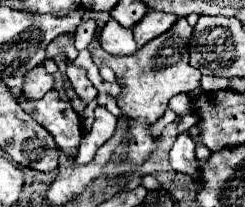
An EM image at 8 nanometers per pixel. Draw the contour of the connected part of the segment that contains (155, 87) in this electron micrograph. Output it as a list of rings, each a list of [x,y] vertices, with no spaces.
[[[179,19],[177,25],[175,25],[175,29],[169,29],[163,37],[157,37],[155,41],[149,41],[149,43],[143,45],[135,55],[129,55],[129,57],[107,55],[107,53],[99,47],[97,37],[89,43],[89,51],[91,51],[93,61],[95,61],[97,65],[107,65],[107,67],[111,67],[111,69],[115,71],[117,83],[121,85],[121,95],[117,97],[117,105],[119,105],[119,109],[121,109],[121,117],[127,117],[127,119],[129,119],[129,143],[131,143],[131,145],[127,147],[127,157],[123,159],[123,163],[121,163],[121,173],[119,173],[117,177],[121,177],[121,175],[133,175],[133,173],[137,171],[137,167],[143,165],[143,163],[151,157],[151,153],[157,149],[157,145],[155,145],[155,139],[157,139],[157,137],[149,131],[149,127],[151,127],[153,123],[157,123],[157,121],[163,117],[163,113],[165,113],[165,109],[167,109],[167,105],[169,105],[169,99],[171,99],[173,95],[191,93],[191,91],[199,89],[199,85],[201,85],[201,83],[199,83],[199,81],[201,81],[201,73],[189,65],[189,47],[187,47],[187,43],[189,43],[189,39],[191,39],[191,33],[193,33],[193,27],[187,23],[187,19]]]

